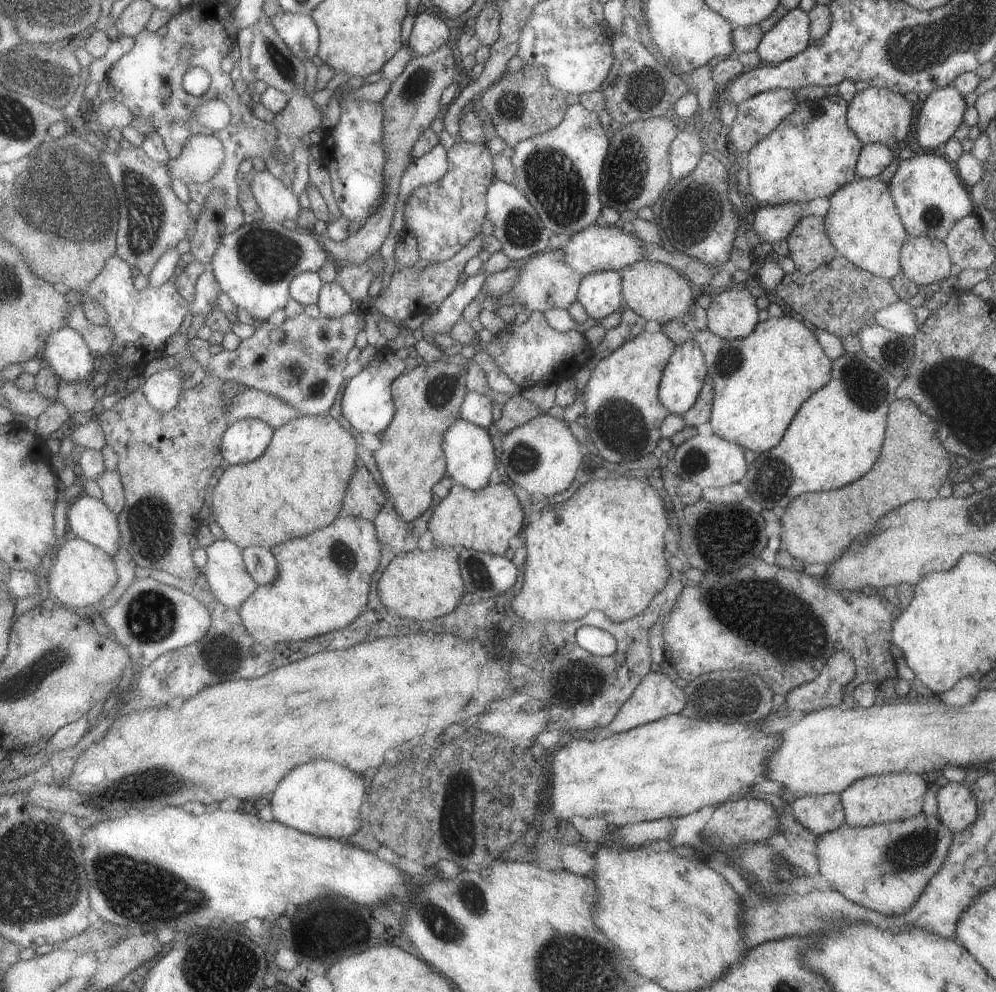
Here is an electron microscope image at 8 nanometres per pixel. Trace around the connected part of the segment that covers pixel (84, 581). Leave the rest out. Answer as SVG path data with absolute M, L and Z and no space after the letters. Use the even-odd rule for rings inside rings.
M81 537L71 539L61 547L54 556L55 564L46 572L46 580L51 597L59 606L75 608L94 607L103 598L113 594L120 574L114 558L101 547L91 544Z

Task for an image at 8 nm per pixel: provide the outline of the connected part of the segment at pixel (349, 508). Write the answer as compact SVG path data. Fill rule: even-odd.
M361 465L356 470L346 494L341 517L363 517L374 521L389 504L389 498L373 478L371 471Z

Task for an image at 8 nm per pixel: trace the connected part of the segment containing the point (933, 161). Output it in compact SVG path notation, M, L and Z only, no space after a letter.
M917 152L913 157L899 160L887 183L909 237L929 237L943 241L953 224L975 212L968 190L965 190L955 167L945 157L937 154Z

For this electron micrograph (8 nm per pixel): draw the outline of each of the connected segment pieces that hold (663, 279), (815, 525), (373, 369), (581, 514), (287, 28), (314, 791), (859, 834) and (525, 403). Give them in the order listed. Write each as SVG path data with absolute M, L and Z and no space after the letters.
M643 259L617 270L623 281L623 308L629 308L646 321L655 320L662 325L670 320L679 320L694 307L693 292L688 279L672 266Z
M908 398L893 399L888 406L884 441L873 468L861 476L857 482L842 486L839 490L819 491L818 493L803 493L793 498L789 506L784 508L779 517L781 524L780 539L794 559L803 564L821 563L828 565L838 559L846 546L853 540L871 533L875 522L887 514L889 510L915 499L930 501L939 498L938 490L947 479L951 462L948 452L942 446L936 435L934 420L919 411L917 405Z
M390 347L379 348L377 358L352 379L348 380L342 396L345 416L354 426L355 432L384 434L396 415L396 400L392 384L407 372L407 364Z
M627 477L591 479L568 500L541 510L541 518L524 528L522 538L527 550L523 590L513 599L520 617L531 622L573 622L593 609L601 611L607 622L620 624L640 612L652 598L669 584L669 567L665 556L663 534L669 528L662 495L645 480Z
M279 10L273 13L277 32L301 60L310 60L319 56L320 28L312 14L300 15Z
M309 762L299 768L295 768L277 788L275 796L271 799L271 806L274 820L299 829L304 833L311 833L318 837L327 837L330 839L347 840L354 834L357 834L363 827L361 822L361 806L367 796L367 786L365 786L364 775L359 776L353 770L347 770L335 762Z
M921 812L908 819L868 827L850 827L843 822L839 828L818 836L815 855L824 886L835 889L855 904L892 917L905 914L917 902L923 887L945 860L951 843L952 834L939 818Z
M517 394L506 402L503 416L495 423L500 432L506 435L541 414L547 414L547 412L527 398L523 398L521 394Z

